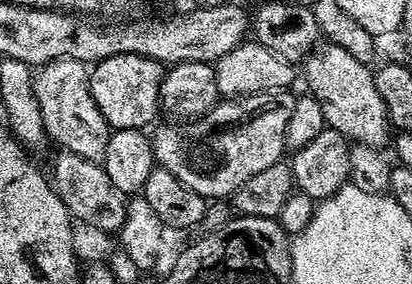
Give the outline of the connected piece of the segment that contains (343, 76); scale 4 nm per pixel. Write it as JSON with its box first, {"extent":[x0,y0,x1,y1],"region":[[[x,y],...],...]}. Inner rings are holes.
{"extent":[306,43,392,149],"region":[[[323,43],[315,47],[306,57],[306,84],[309,95],[320,102],[320,110],[324,110],[324,118],[329,127],[336,129],[347,141],[356,144],[367,144],[381,149],[382,143],[392,136],[392,125],[386,112],[384,99],[376,90],[375,73],[367,65],[356,62],[352,54],[340,50],[340,46]]]}

